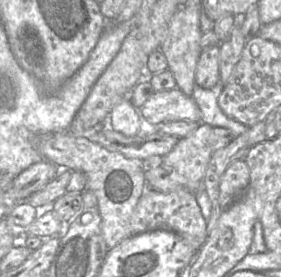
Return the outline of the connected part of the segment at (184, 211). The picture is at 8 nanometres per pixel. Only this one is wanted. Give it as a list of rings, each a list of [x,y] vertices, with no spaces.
[[[147,182],[138,201],[131,219],[131,235],[141,234],[155,230],[165,230],[178,234],[186,240],[195,251],[205,243],[207,234],[207,221],[201,213],[196,194],[188,190],[176,190],[163,193],[151,188]]]

